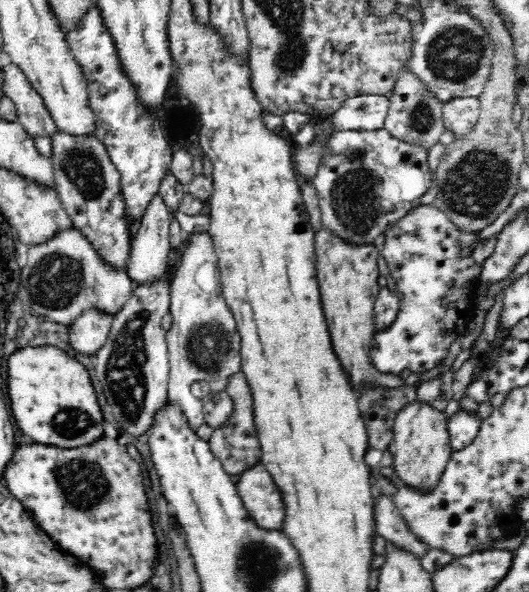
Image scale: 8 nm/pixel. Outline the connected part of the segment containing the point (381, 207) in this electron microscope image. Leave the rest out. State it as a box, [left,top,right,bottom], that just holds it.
[312,128,433,245]

